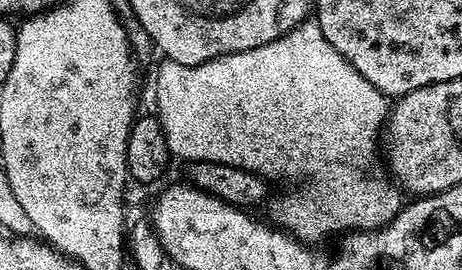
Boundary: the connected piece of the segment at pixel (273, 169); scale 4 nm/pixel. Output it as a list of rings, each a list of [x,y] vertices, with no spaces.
[[[314,19],[302,21],[296,29],[289,31],[284,37],[273,39],[273,43],[265,43],[261,47],[249,51],[221,55],[217,59],[206,61],[200,65],[182,65],[166,59],[160,60],[160,62],[159,70],[155,73],[155,105],[159,108],[157,116],[165,131],[165,143],[169,143],[172,158],[187,157],[186,159],[202,159],[213,163],[229,163],[233,167],[248,169],[250,173],[266,177],[272,182],[303,181],[296,189],[289,190],[284,197],[270,202],[270,205],[272,204],[272,218],[270,217],[270,220],[298,241],[319,243],[322,242],[319,240],[326,233],[339,235],[344,231],[358,231],[360,229],[374,231],[383,225],[388,225],[402,211],[405,197],[400,186],[393,183],[390,176],[378,177],[370,169],[370,165],[375,161],[375,152],[378,149],[380,152],[381,149],[381,134],[387,123],[389,98],[386,93],[373,87],[373,83],[369,83],[369,79],[365,79],[365,75],[361,75],[361,71],[357,71],[357,67],[353,67],[353,63],[349,63],[349,59],[345,59],[345,55],[341,55],[341,51],[337,51],[337,47],[333,47],[333,43],[329,43],[329,39],[325,39],[318,21]]]

